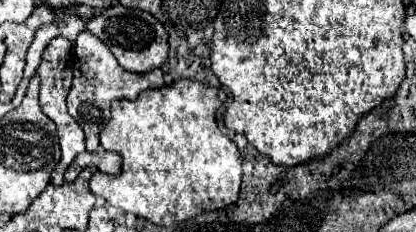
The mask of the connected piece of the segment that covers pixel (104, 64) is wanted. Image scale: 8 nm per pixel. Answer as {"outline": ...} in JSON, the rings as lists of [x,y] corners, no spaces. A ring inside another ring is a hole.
{"outline":[[[81,32],[75,44],[75,58],[73,58],[73,84],[71,92],[67,96],[67,108],[69,114],[77,118],[85,132],[87,150],[95,152],[99,148],[99,132],[105,126],[105,122],[111,118],[111,102],[113,98],[137,98],[143,90],[159,88],[163,86],[163,70],[155,68],[147,74],[131,74],[119,64],[115,64],[113,54],[109,48],[91,32]]]}

